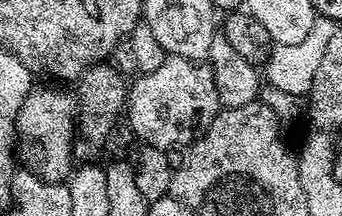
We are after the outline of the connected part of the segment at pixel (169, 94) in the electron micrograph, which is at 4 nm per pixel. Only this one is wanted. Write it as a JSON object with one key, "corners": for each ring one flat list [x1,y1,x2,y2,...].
{"corners":[[168,56,158,68,145,70,139,76,141,78,133,86,131,83,126,94,126,122,145,146,157,146,168,152,171,146,191,143,195,134,208,131,209,124,221,109,212,68,207,64]]}

